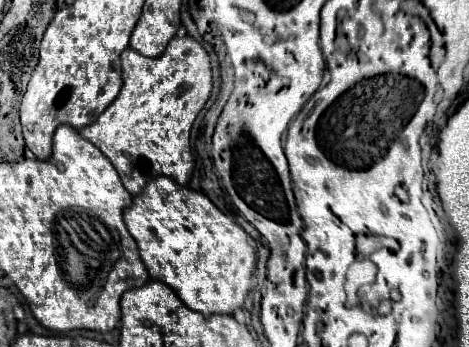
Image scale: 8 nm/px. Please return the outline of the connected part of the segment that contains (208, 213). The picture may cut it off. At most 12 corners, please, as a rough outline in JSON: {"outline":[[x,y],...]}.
{"outline":[[152,179],[124,211],[150,277],[232,315],[256,243],[204,193]]}

